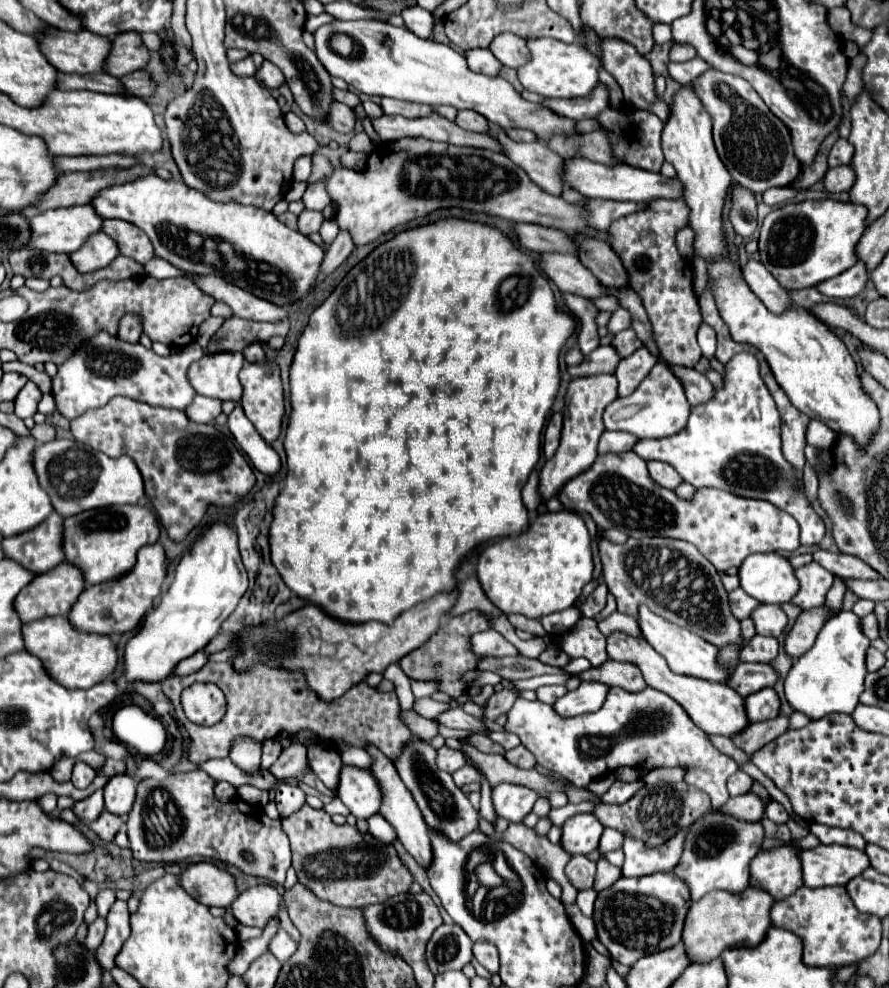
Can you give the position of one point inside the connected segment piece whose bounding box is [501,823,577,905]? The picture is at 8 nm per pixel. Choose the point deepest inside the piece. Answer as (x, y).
(551, 858)

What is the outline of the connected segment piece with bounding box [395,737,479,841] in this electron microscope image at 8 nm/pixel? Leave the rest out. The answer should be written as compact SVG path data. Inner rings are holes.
M413 737L413 741L405 747L401 757L395 761L395 767L405 787L411 791L415 803L419 805L427 827L435 829L437 833L443 833L445 837L449 837L449 841L461 841L467 833L479 829L479 813L469 803L467 795L453 783L451 775L435 765L435 755L437 751L427 741Z

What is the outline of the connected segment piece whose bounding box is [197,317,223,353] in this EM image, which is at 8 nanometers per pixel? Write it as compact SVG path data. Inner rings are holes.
M209 317L207 321L203 321L203 323L201 323L197 343L205 349L205 353L207 353L207 341L213 337L213 333L215 333L221 325L223 325L223 317Z

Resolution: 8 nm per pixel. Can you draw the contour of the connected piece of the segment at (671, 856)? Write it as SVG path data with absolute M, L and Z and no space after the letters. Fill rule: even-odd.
M681 831L665 845L655 849L649 849L647 845L643 845L643 841L625 839L623 843L625 861L621 867L621 877L643 877L657 871L671 871L679 863L685 835L687 831Z

